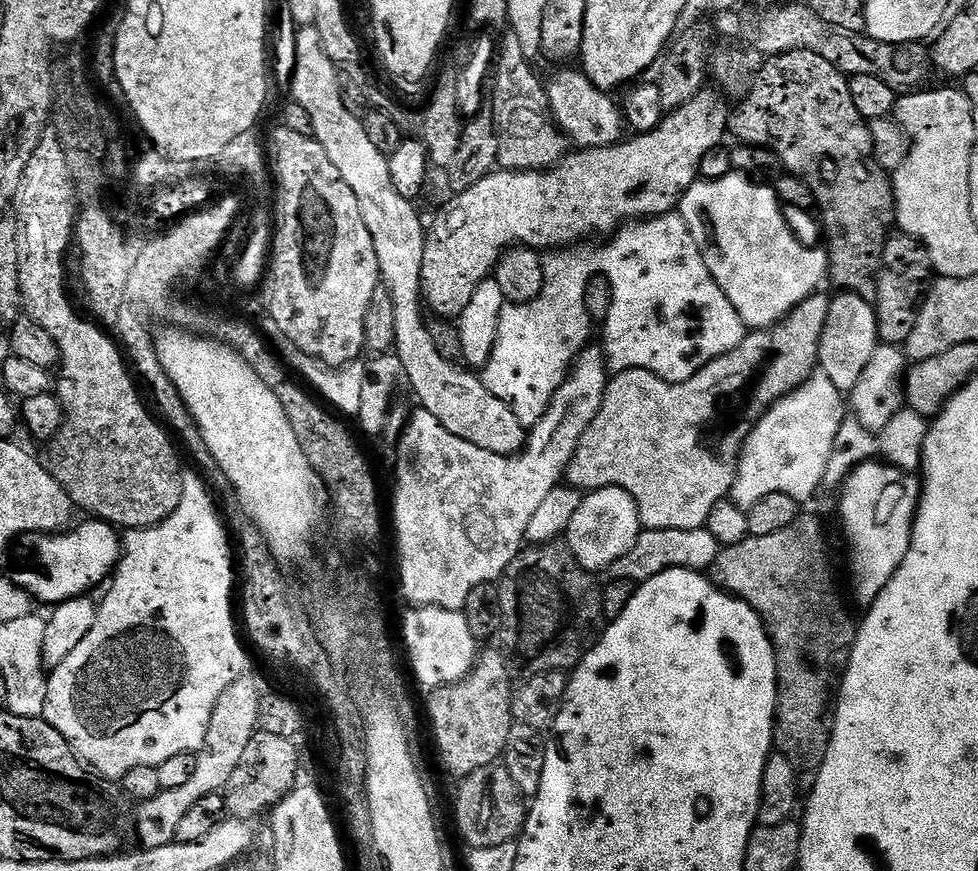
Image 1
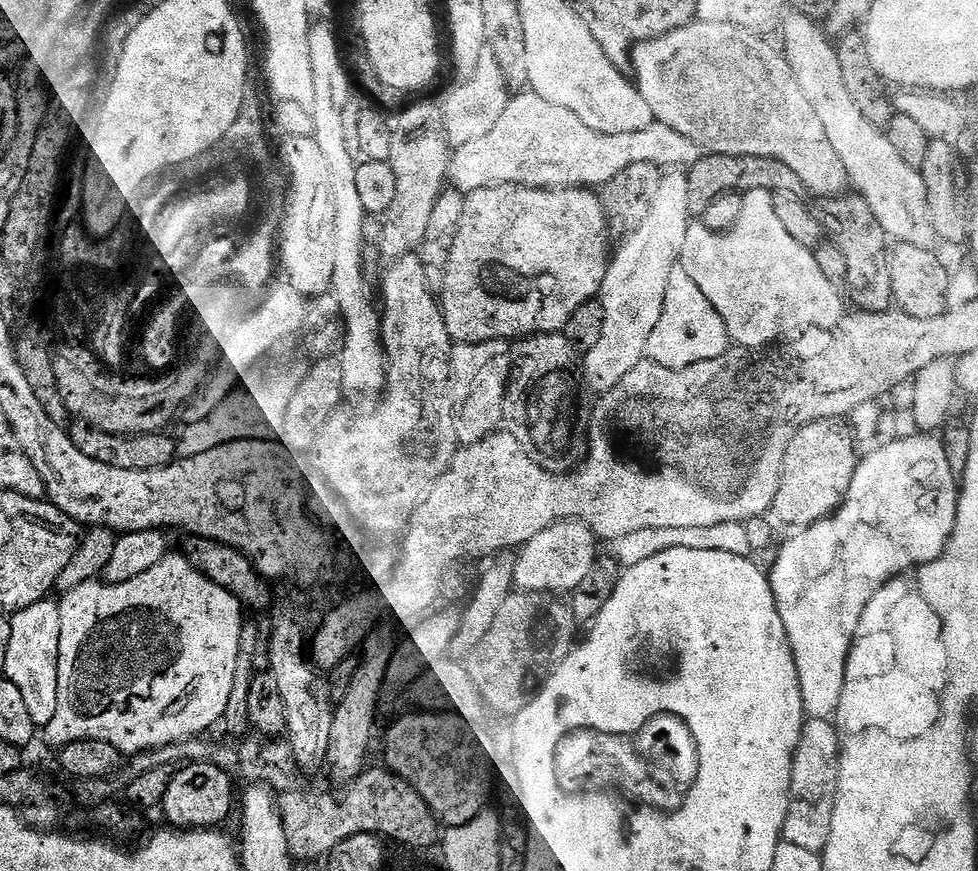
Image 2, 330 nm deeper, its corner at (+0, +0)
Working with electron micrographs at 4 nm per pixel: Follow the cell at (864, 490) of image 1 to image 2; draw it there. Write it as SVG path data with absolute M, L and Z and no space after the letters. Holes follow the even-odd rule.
M919 434L912 438L906 438L905 440L899 438L895 440L889 440L887 442L881 443L881 445L881 448L874 449L873 452L865 458L865 460L863 457L863 459L861 459L859 463L857 463L856 469L854 470L854 482L850 482L850 490L846 494L846 498L842 502L842 506L839 508L839 510L833 516L826 517L826 519L824 519L822 522L818 522L817 524L815 524L814 526L810 526L809 528L799 529L799 531L797 531L795 534L792 534L792 537L790 537L789 540L781 546L780 553L778 553L776 556L776 561L773 562L772 568L770 567L772 593L774 594L774 598L776 599L778 614L782 618L782 626L786 630L788 641L790 642L792 653L794 654L794 662L796 663L796 669L798 670L800 689L802 690L802 698L804 699L804 710L805 713L807 713L807 715L813 720L832 720L838 714L838 702L842 702L842 686L846 686L846 662L848 661L848 655L850 654L852 643L854 642L854 638L856 637L858 622L862 622L862 613L866 611L866 605L868 605L868 603L870 602L870 598L874 598L874 594L878 594L878 590L882 590L882 586L886 586L887 584L889 584L890 581L894 579L894 577L905 575L906 573L913 571L917 567L929 564L932 561L939 560L940 556L945 550L945 546L948 544L949 538L952 536L954 522L957 518L957 502L959 500L960 488L954 480L953 471L950 470L949 459L946 458L946 450L944 449L944 442L939 435Z

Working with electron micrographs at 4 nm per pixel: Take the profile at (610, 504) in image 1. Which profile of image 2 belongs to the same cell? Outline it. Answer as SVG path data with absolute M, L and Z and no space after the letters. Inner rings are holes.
M561 520L551 524L529 544L523 545L516 556L514 578L521 592L546 592L549 594L571 594L590 574L597 562L598 541L585 524L578 520Z

